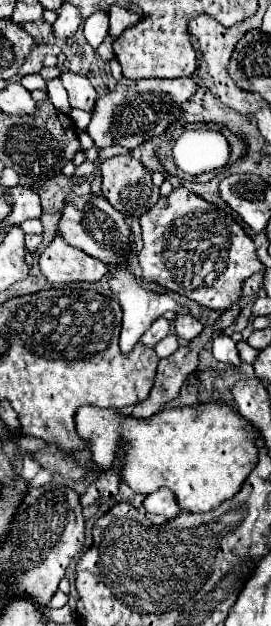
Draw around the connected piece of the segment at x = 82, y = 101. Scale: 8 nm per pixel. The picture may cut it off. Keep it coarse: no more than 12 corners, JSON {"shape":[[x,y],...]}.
{"shape":[[67,71],[61,81],[71,107],[93,111],[97,93],[87,77]]}

